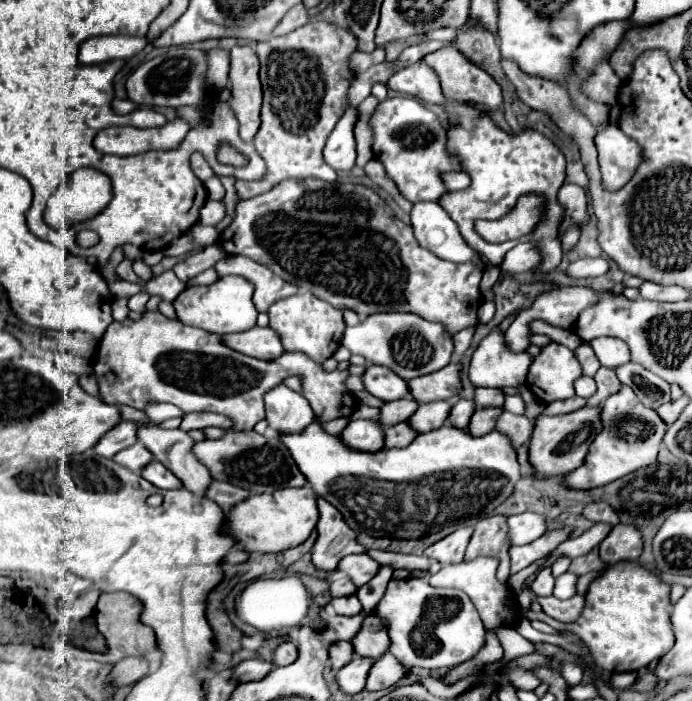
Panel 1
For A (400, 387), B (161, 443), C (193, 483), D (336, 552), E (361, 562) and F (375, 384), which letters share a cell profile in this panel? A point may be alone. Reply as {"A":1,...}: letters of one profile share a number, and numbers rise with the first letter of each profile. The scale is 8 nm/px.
{"A":1,"B":2,"C":2,"D":3,"E":4,"F":1}

